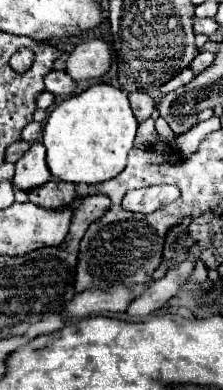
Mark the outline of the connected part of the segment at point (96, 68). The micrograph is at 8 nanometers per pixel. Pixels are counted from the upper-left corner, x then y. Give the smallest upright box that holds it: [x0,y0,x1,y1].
[65,40,111,82]

